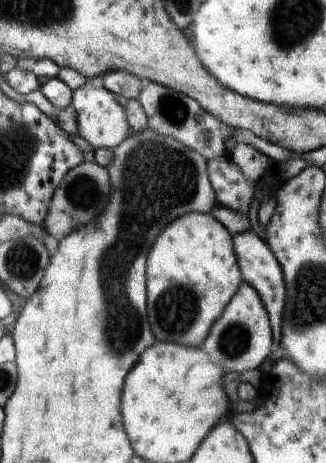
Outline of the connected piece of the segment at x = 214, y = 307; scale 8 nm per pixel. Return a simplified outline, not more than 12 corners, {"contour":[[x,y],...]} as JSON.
{"contour":[[210,213],[171,221],[146,263],[157,341],[200,348],[244,282]]}

